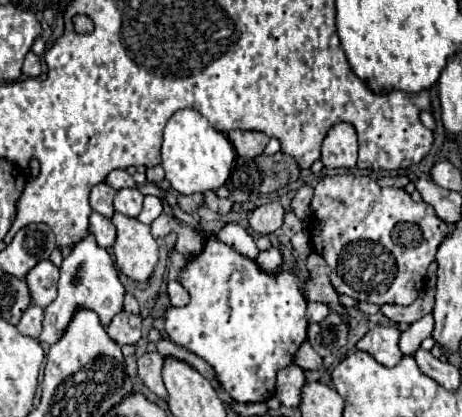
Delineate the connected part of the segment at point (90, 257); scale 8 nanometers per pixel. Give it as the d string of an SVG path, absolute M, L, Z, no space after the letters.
M87 235L85 239L81 239L73 247L73 251L63 259L59 271L61 271L61 277L57 281L57 299L45 307L43 331L39 335L41 343L53 345L55 341L59 341L59 337L65 333L71 317L79 309L95 311L99 315L99 321L103 327L107 327L111 323L115 313L123 311L125 287L119 281L119 275L117 275L117 269L115 269L111 255L105 249L97 247L93 235Z

